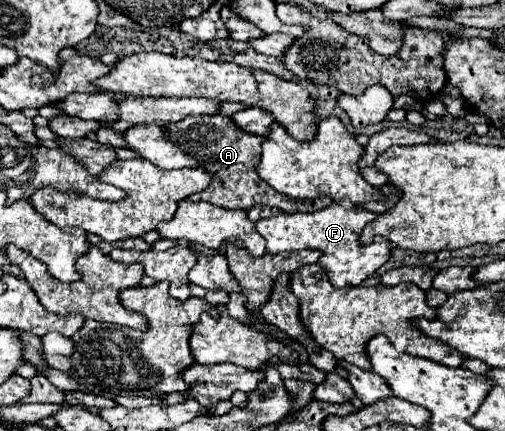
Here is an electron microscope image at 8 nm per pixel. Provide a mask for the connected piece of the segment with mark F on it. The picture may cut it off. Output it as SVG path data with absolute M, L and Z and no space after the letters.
M334 202L318 212L296 212L296 214L278 214L272 218L264 218L256 222L258 234L266 240L266 250L270 254L296 252L304 248L316 248L322 252L318 264L324 272L328 272L332 286L358 286L362 280L372 276L388 258L390 246L386 240L374 240L370 246L362 246L358 236L362 228L374 220L376 214L366 212L364 208L356 208L350 202Z

